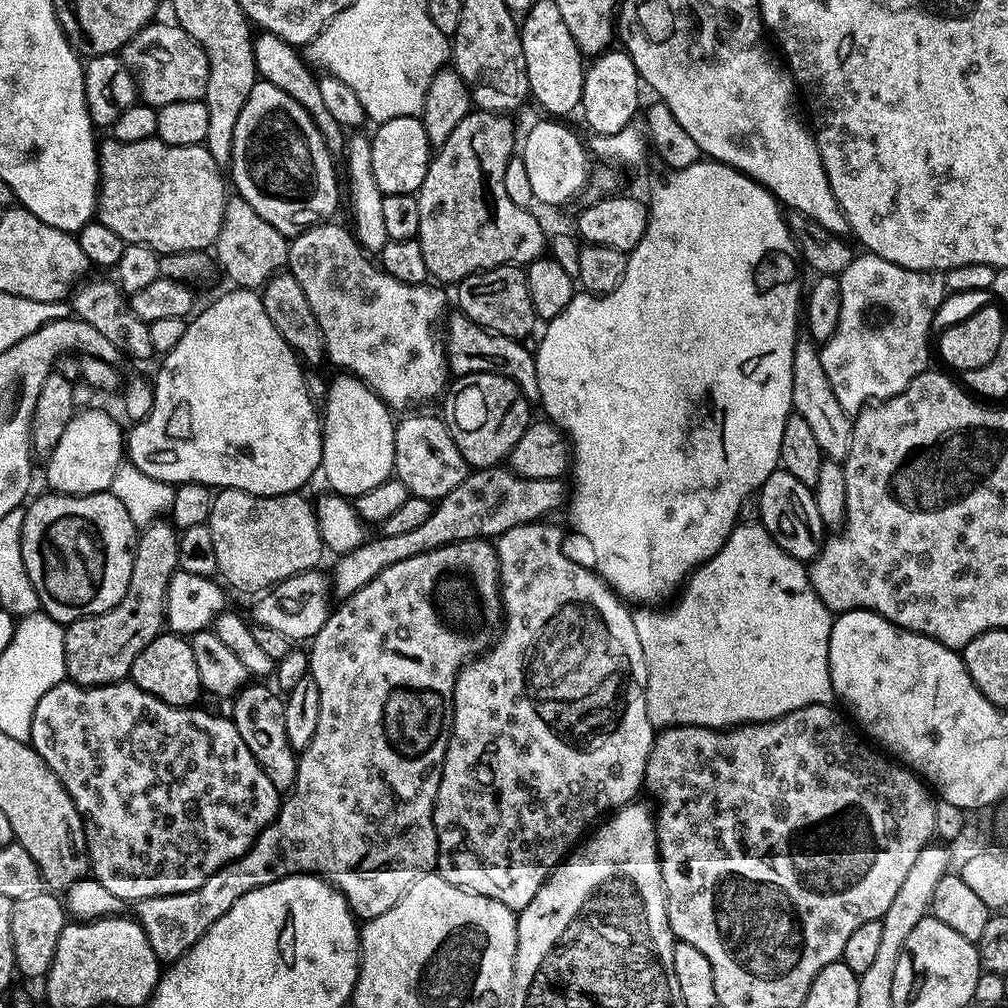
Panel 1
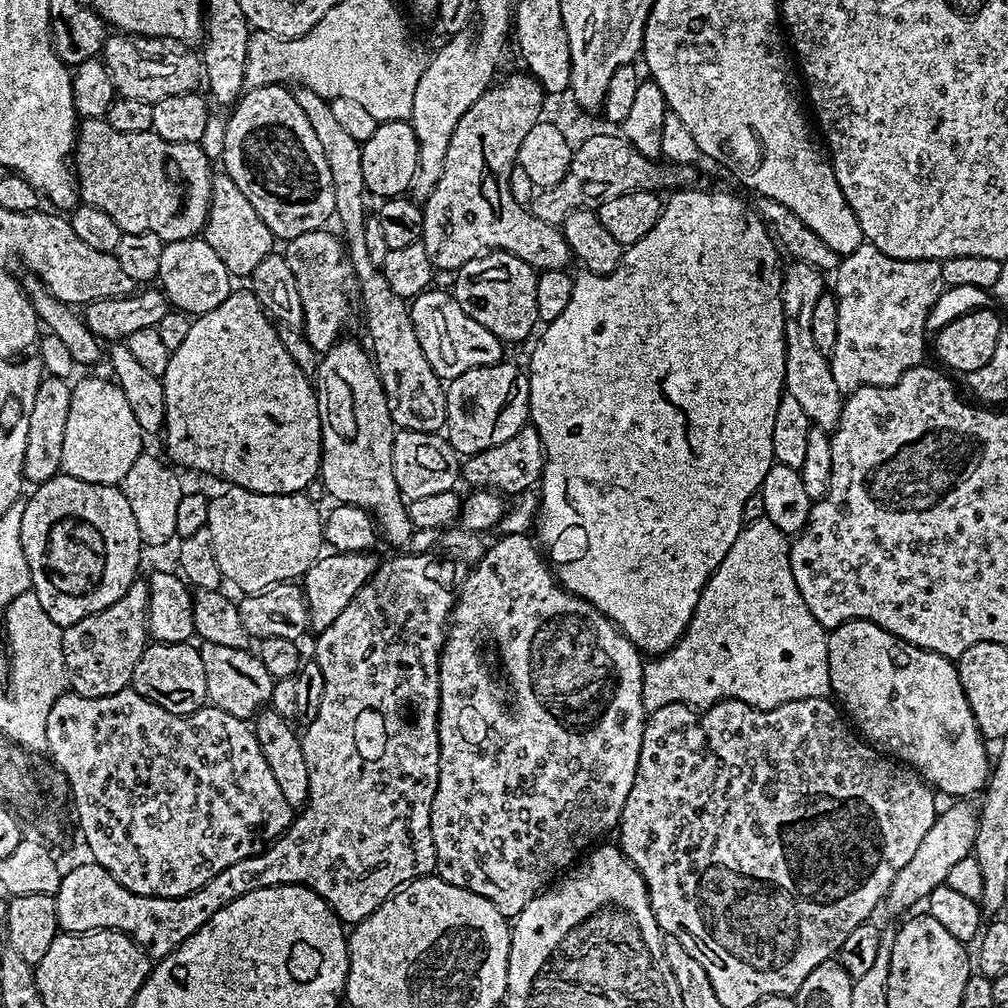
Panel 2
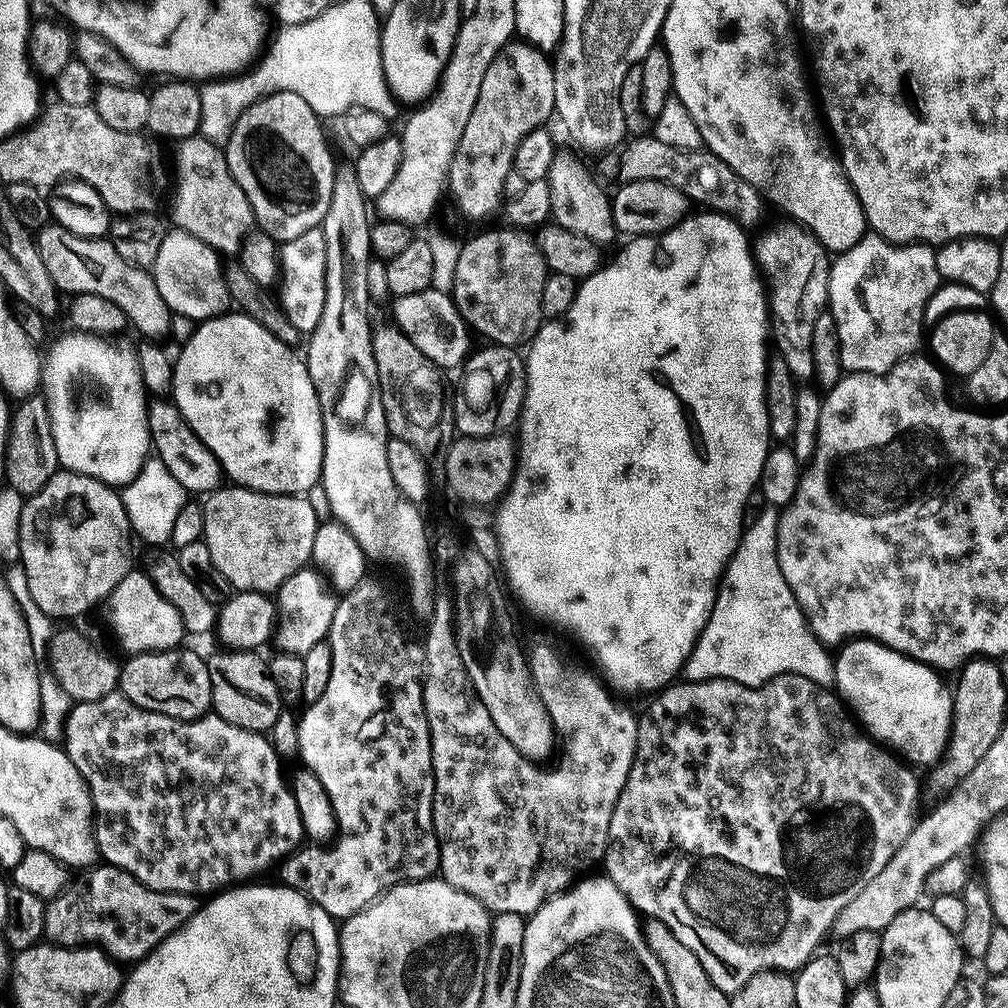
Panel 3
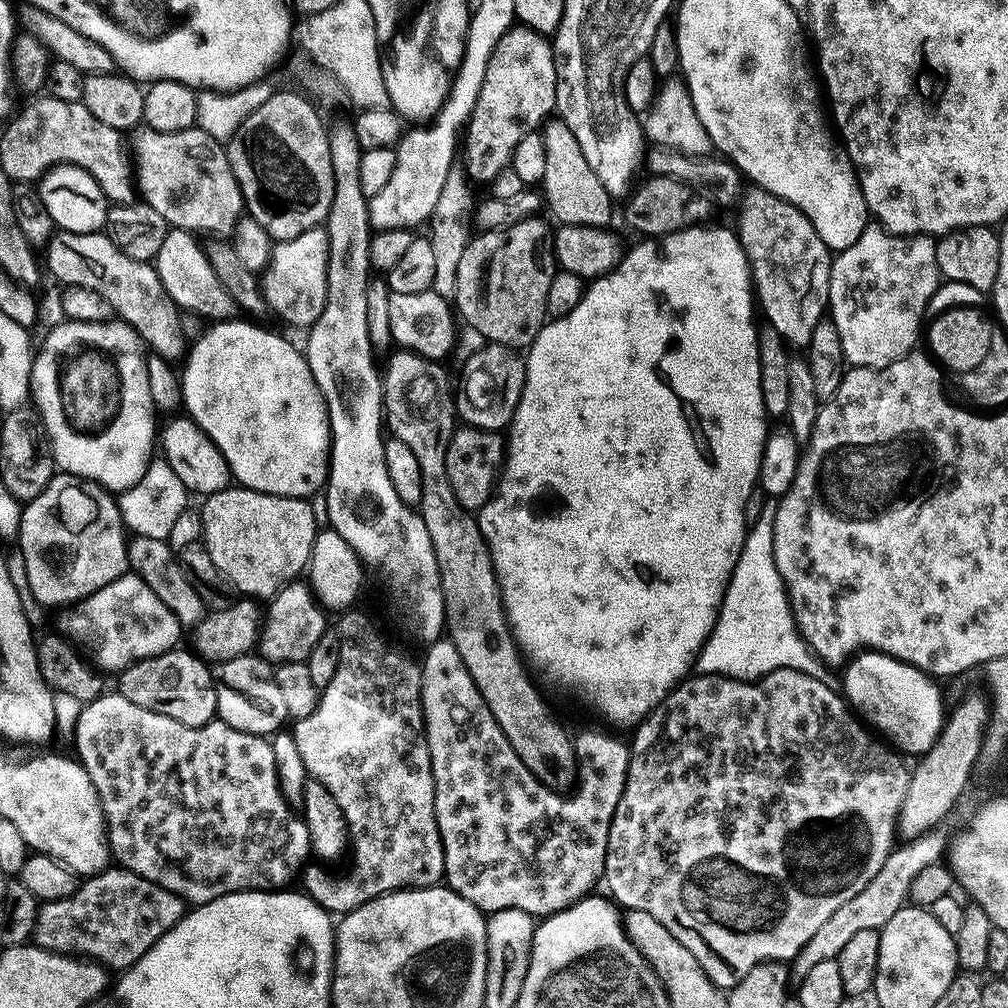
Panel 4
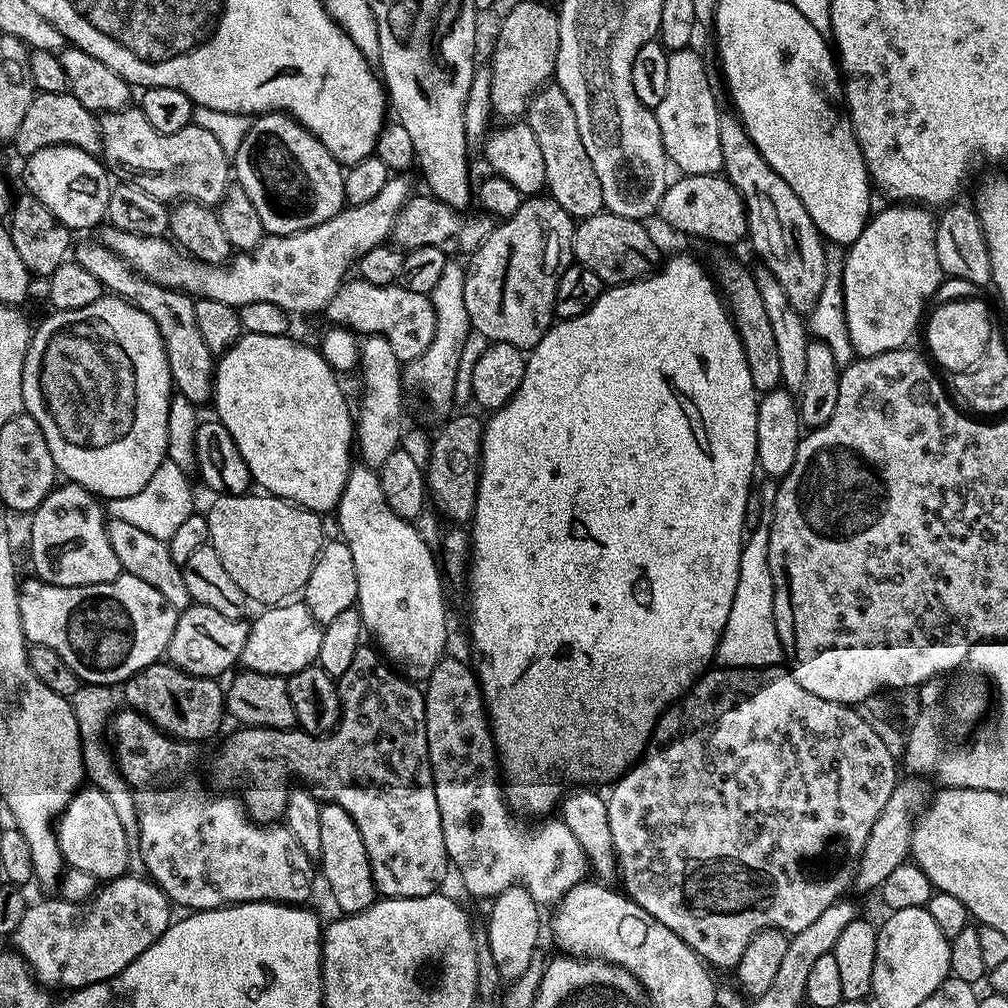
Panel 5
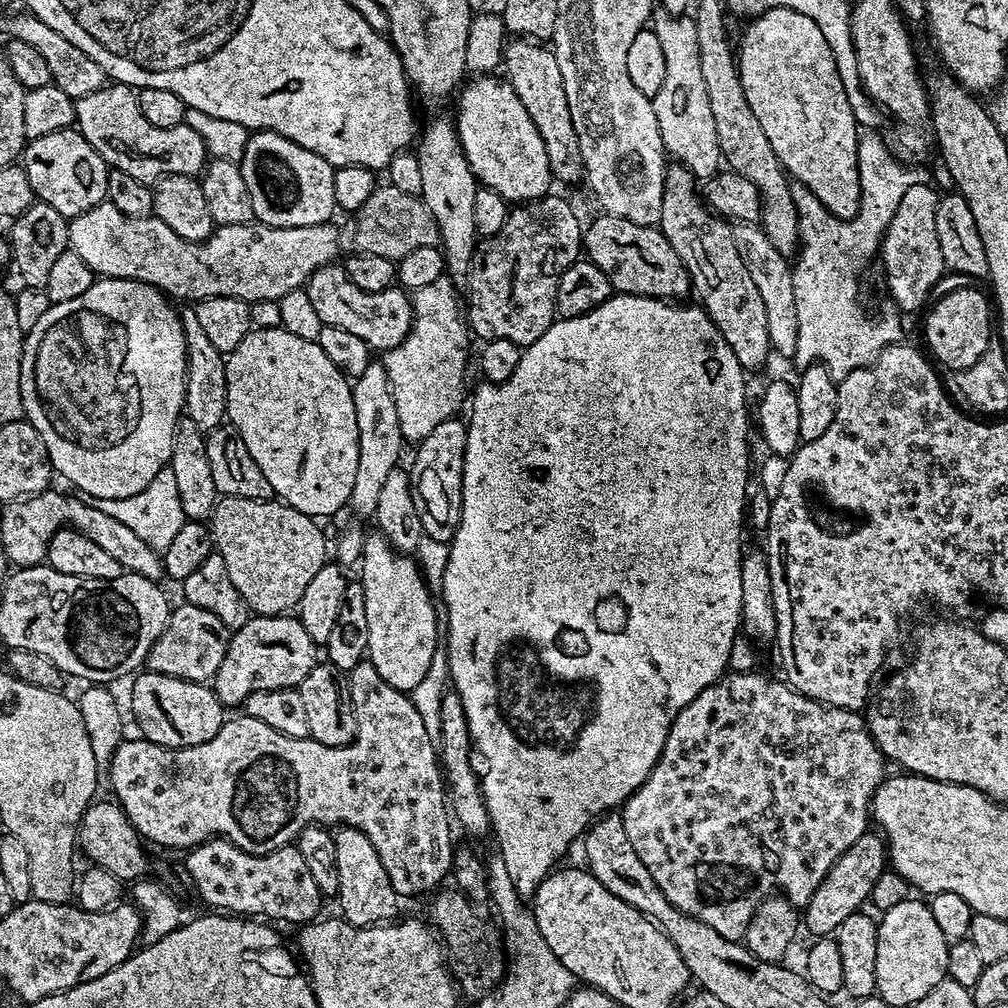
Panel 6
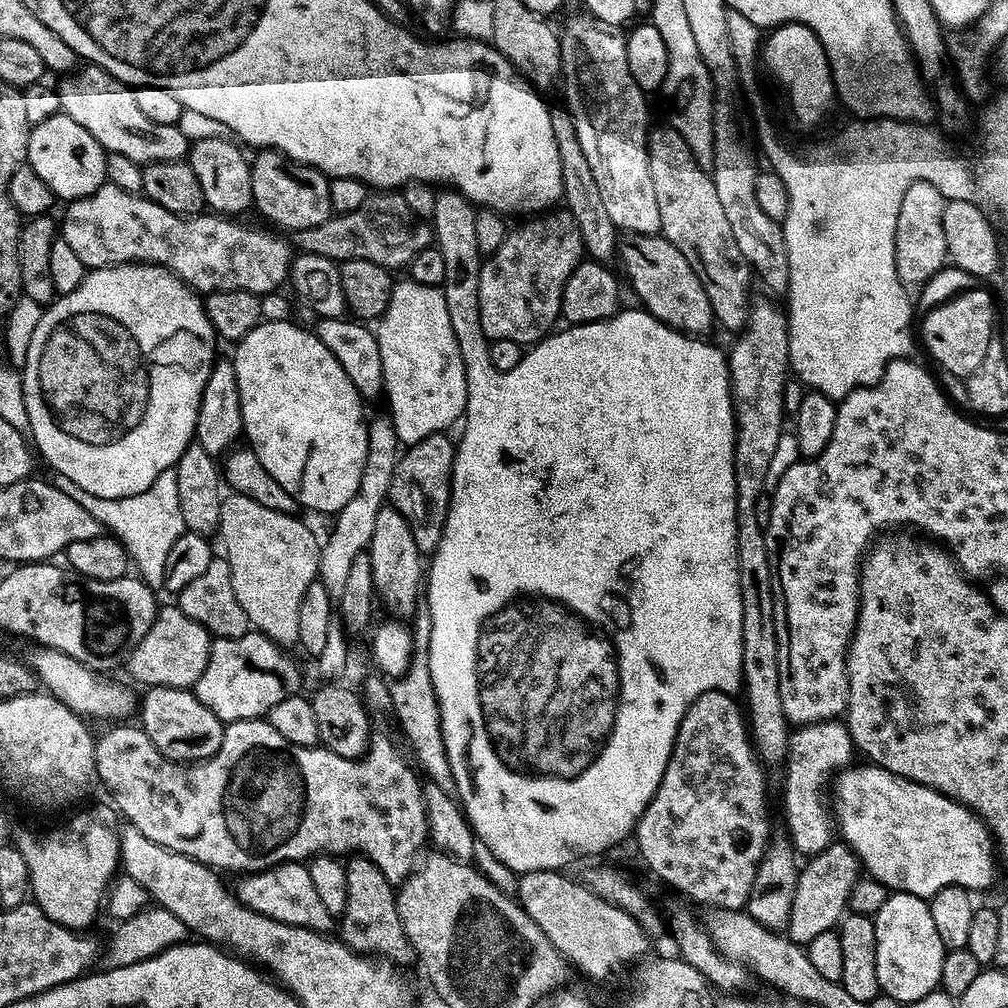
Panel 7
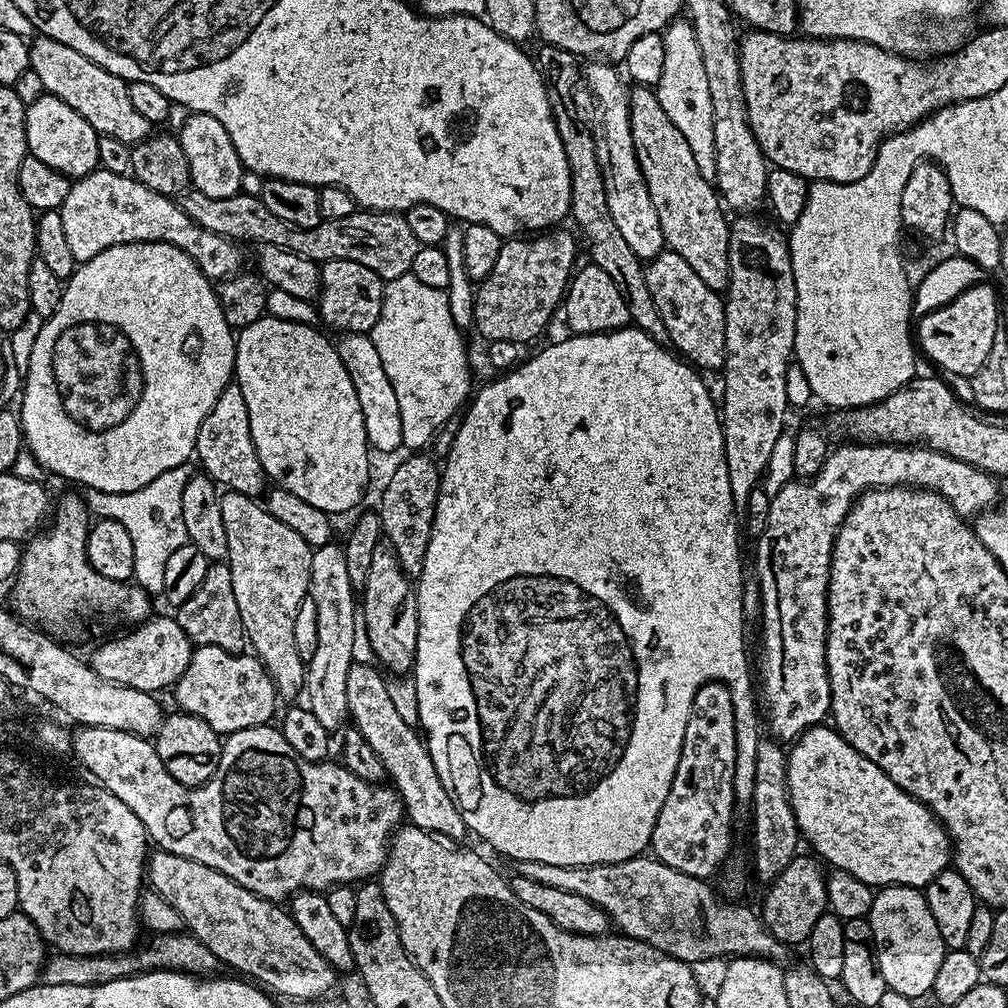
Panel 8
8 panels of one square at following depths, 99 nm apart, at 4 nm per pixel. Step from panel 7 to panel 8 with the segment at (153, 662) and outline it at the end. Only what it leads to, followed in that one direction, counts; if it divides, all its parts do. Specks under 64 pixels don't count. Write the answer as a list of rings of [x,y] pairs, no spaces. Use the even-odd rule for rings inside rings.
[[[153,614],[144,623],[127,630],[129,632],[125,636],[108,640],[93,650],[90,663],[94,674],[98,674],[98,678],[153,694],[160,694],[163,688],[171,689],[175,686],[178,678],[186,672],[186,666],[190,666],[194,647],[186,630],[178,626],[175,615]]]

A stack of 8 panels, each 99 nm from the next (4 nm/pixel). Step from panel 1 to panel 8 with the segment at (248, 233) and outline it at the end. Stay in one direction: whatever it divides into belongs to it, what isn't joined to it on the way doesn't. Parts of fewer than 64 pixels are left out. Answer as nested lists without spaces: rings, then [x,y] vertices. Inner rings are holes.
[[[37,35],[28,45],[28,67],[38,74],[38,78],[42,78],[47,95],[62,98],[66,106],[78,110],[78,114],[82,114],[82,118],[86,118],[86,122],[90,122],[100,136],[118,138],[118,142],[131,146],[153,135],[154,126],[146,122],[146,118],[142,118],[142,114],[138,114],[130,103],[126,81],[90,62],[86,54],[78,54],[78,50],[49,36]]]

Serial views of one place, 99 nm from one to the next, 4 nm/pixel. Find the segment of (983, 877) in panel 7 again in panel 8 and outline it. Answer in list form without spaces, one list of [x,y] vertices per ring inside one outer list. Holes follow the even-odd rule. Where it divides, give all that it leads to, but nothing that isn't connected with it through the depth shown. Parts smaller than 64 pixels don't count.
[[[835,727],[807,728],[796,737],[787,753],[788,793],[794,806],[794,818],[807,847],[809,844],[813,848],[809,849],[825,865],[832,864],[828,866],[846,874],[854,874],[854,878],[862,878],[862,882],[873,886],[901,884],[921,890],[949,867],[954,849],[948,829],[925,804],[890,782],[887,774],[874,762],[870,762],[870,758],[858,754],[850,742],[840,737]]]

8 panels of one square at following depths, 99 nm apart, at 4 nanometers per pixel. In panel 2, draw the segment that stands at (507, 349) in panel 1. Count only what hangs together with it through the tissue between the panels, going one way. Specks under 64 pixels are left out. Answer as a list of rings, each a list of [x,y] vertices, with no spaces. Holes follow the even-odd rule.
[[[429,290],[415,297],[410,304],[414,334],[418,334],[418,346],[426,354],[426,362],[434,366],[434,374],[447,382],[482,366],[501,363],[505,345],[482,322],[474,322],[448,290]]]

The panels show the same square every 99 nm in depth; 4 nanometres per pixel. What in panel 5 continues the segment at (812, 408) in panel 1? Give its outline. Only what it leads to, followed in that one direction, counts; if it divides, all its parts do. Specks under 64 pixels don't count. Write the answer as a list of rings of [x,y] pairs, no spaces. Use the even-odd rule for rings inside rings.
[[[728,114],[721,119],[720,137],[722,172],[744,199],[748,215],[747,239],[752,240],[753,250],[760,255],[759,263],[781,283],[794,310],[801,314],[811,312],[828,277],[829,257],[824,256],[825,241],[810,214],[806,214],[806,206],[798,202],[798,194],[794,194],[794,190],[790,190],[774,170],[770,170],[735,115]]]

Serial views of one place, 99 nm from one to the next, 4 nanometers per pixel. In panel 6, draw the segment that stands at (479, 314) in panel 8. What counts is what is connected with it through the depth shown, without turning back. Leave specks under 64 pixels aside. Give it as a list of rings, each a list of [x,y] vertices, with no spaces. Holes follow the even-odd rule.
[[[549,194],[541,196],[538,200],[529,200],[521,203],[519,206],[513,207],[506,218],[506,226],[502,226],[502,230],[498,230],[498,234],[489,236],[479,241],[476,256],[471,262],[472,273],[468,276],[466,291],[468,291],[468,304],[466,300],[466,323],[473,333],[476,332],[481,336],[481,341],[489,340],[509,340],[521,346],[527,346],[538,342],[538,338],[542,338],[542,334],[546,334],[546,330],[557,319],[556,314],[556,295],[558,294],[558,282],[562,278],[562,274],[566,274],[566,270],[582,256],[582,223],[576,217],[576,212],[563,200],[560,196]]]

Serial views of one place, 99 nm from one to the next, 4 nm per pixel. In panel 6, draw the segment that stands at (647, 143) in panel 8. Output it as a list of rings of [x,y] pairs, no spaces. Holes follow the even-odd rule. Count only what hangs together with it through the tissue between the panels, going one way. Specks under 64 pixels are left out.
[[[672,162],[665,167],[662,218],[658,227],[666,242],[674,246],[678,258],[682,258],[699,307],[704,309],[714,326],[718,326],[722,338],[726,338],[730,350],[734,350],[734,358],[738,358],[745,373],[758,371],[768,356],[773,355],[765,303],[734,246],[733,225],[708,207],[697,177],[685,164]]]

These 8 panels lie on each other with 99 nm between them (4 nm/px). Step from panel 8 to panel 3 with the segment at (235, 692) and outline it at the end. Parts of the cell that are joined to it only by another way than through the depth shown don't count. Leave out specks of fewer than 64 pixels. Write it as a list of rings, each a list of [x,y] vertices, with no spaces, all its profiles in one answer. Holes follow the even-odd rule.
[[[315,567],[299,568],[278,589],[278,629],[274,634],[275,647],[282,652],[303,656],[314,646],[325,643],[330,626],[334,622],[334,610],[338,596],[329,581]]]

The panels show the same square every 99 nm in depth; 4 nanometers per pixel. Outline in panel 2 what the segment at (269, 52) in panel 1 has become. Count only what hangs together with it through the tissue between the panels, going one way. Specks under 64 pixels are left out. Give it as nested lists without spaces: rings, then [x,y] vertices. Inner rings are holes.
[[[297,87],[293,91],[295,101],[302,107],[302,112],[310,121],[314,134],[321,143],[327,165],[330,166],[331,181],[334,182],[335,217],[344,230],[344,242],[349,263],[360,260],[360,256],[370,256],[367,253],[365,226],[367,224],[368,210],[364,208],[366,189],[362,178],[361,143],[352,138],[349,133],[335,120],[332,105],[324,97],[314,93],[309,88]]]

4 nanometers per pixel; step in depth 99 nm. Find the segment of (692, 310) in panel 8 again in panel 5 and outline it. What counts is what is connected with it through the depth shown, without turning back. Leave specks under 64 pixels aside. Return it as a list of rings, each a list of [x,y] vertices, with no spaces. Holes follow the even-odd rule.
[[[610,211],[585,216],[579,221],[572,239],[572,255],[575,263],[586,270],[594,270],[605,286],[628,284],[632,280],[642,280],[661,263],[662,255],[656,249],[650,233],[639,220],[622,218]]]

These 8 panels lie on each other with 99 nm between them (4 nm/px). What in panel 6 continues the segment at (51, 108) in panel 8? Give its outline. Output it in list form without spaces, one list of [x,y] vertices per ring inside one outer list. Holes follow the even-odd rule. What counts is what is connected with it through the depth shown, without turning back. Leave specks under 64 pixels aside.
[[[75,127],[28,140],[24,145],[22,163],[37,201],[54,206],[58,214],[71,218],[90,210],[90,206],[98,206],[106,198],[108,163]]]

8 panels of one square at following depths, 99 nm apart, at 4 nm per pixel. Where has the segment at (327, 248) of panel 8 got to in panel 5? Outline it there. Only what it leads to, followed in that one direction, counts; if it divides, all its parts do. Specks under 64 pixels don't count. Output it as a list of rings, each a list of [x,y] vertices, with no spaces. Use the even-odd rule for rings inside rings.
[[[413,194],[408,197],[392,227],[391,243],[405,252],[418,250],[418,246],[438,246],[438,250],[450,258],[464,258],[476,252],[478,246],[482,246],[484,239],[492,233],[494,220],[487,212],[451,208],[431,194],[423,195]]]

